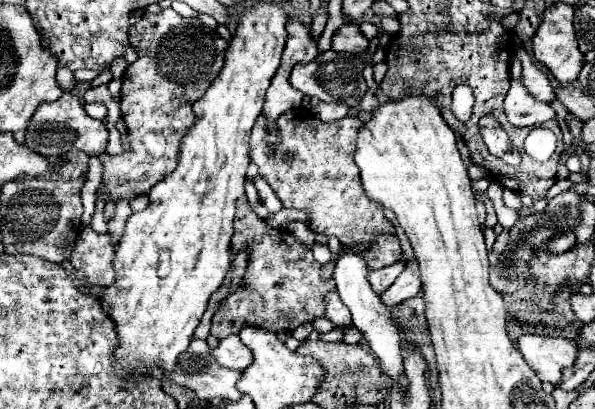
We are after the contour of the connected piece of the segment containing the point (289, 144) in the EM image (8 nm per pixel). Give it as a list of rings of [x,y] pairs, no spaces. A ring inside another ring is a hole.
[[[292,111],[278,119],[282,137],[280,155],[278,149],[270,153],[264,143],[264,115],[258,117],[250,137],[250,157],[258,165],[260,175],[280,197],[282,205],[306,209],[310,215],[312,231],[324,233],[328,237],[334,235],[342,245],[354,245],[358,251],[368,249],[378,233],[394,233],[394,225],[384,217],[382,207],[364,195],[360,173],[354,163],[356,135],[362,125],[364,123],[358,117],[344,117],[338,121],[322,123],[312,115]],[[284,155],[292,155],[294,159],[286,163]]]

